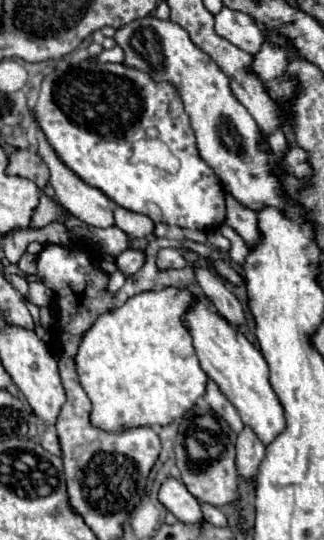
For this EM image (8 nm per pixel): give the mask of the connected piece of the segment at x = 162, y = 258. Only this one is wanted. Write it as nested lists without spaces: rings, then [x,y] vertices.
[[[166,248],[166,250],[158,252],[158,262],[156,264],[158,264],[160,270],[168,270],[168,268],[184,268],[188,262],[186,262],[186,258],[182,256],[180,250]]]

